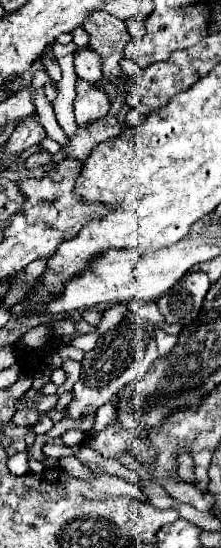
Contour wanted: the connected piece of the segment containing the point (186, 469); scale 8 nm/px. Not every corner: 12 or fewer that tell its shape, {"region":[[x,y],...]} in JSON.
{"region":[[187,451],[177,457],[177,475],[185,483],[197,483],[195,463]]}

